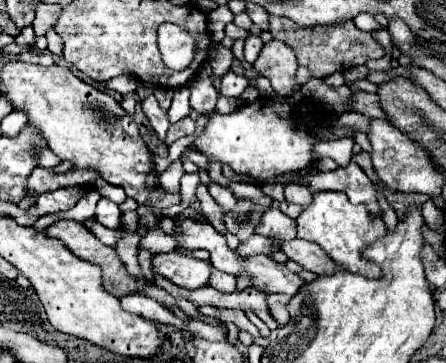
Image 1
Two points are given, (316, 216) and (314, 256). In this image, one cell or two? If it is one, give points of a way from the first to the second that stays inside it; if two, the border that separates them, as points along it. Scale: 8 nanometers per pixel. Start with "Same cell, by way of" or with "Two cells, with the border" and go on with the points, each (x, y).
Two cells, with the border (296, 237), (318, 244), (326, 252), (326, 255), (329, 255), (339, 266), (342, 266), (344, 270)

